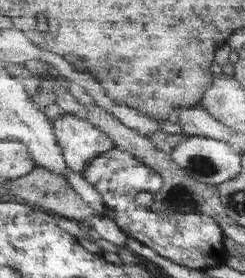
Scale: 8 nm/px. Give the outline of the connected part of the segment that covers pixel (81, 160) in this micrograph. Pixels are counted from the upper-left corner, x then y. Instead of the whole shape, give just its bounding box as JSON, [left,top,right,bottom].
[53,113,116,174]

